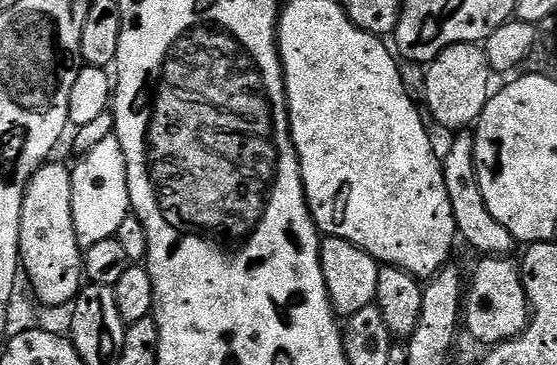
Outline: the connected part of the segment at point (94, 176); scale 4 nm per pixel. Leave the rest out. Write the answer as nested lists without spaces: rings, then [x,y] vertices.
[[[116,136],[107,137],[97,147],[91,147],[89,153],[77,162],[79,162],[77,166],[72,166],[71,176],[73,178],[73,222],[77,228],[78,238],[89,237],[88,239],[93,241],[102,241],[108,237],[116,237],[123,221],[131,215],[129,180],[121,144],[118,143]]]

